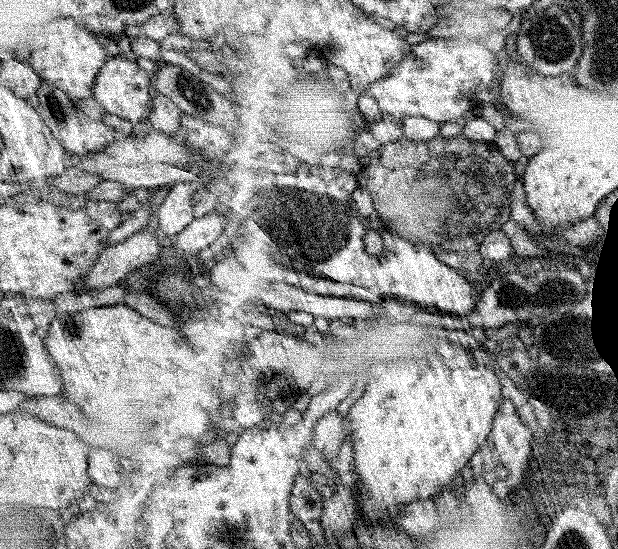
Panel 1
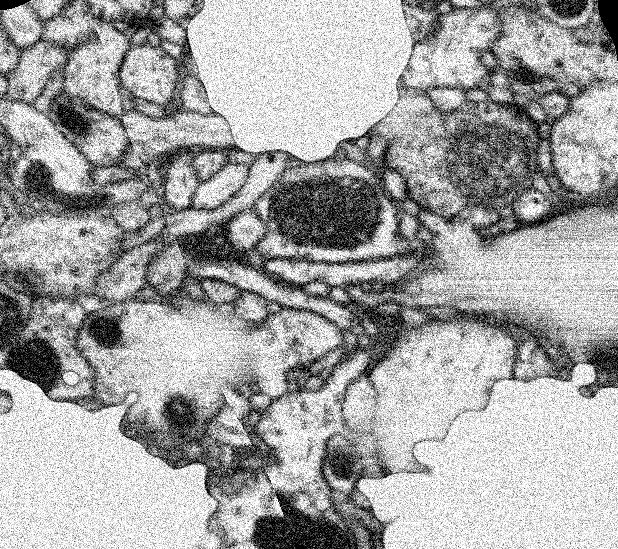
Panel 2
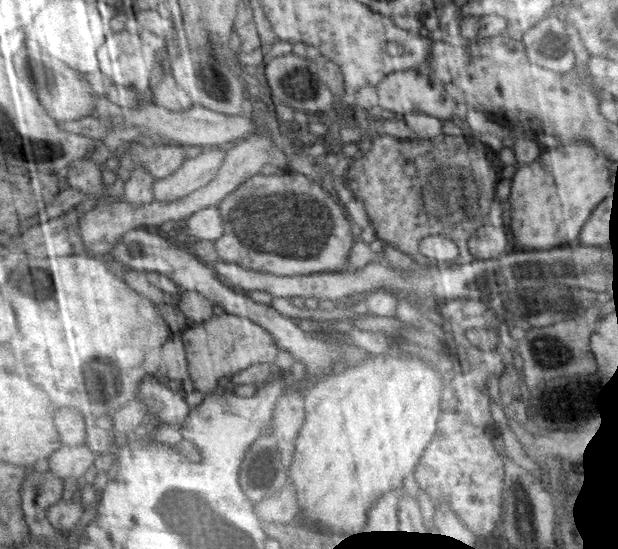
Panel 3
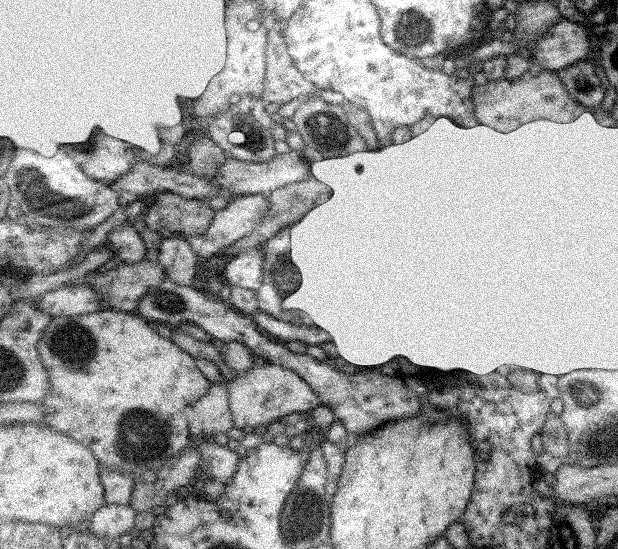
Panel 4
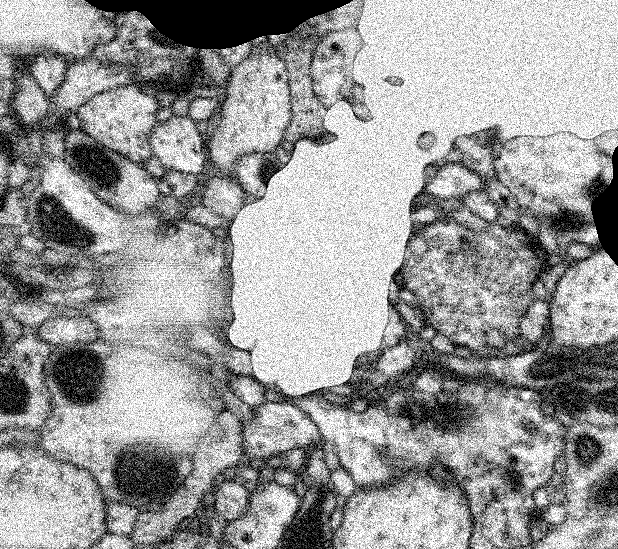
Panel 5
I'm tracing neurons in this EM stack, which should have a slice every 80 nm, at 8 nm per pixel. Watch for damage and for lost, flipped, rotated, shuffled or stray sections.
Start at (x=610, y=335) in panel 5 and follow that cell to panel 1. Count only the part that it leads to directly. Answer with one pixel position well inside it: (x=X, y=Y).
(x=583, y=164)

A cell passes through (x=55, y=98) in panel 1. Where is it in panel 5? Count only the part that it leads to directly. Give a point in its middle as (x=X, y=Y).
(x=128, y=186)

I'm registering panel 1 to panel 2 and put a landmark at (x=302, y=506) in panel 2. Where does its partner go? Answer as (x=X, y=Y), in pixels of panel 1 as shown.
(x=264, y=534)

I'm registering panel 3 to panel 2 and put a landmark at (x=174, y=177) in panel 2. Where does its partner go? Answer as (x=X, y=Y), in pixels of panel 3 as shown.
(x=137, y=166)

